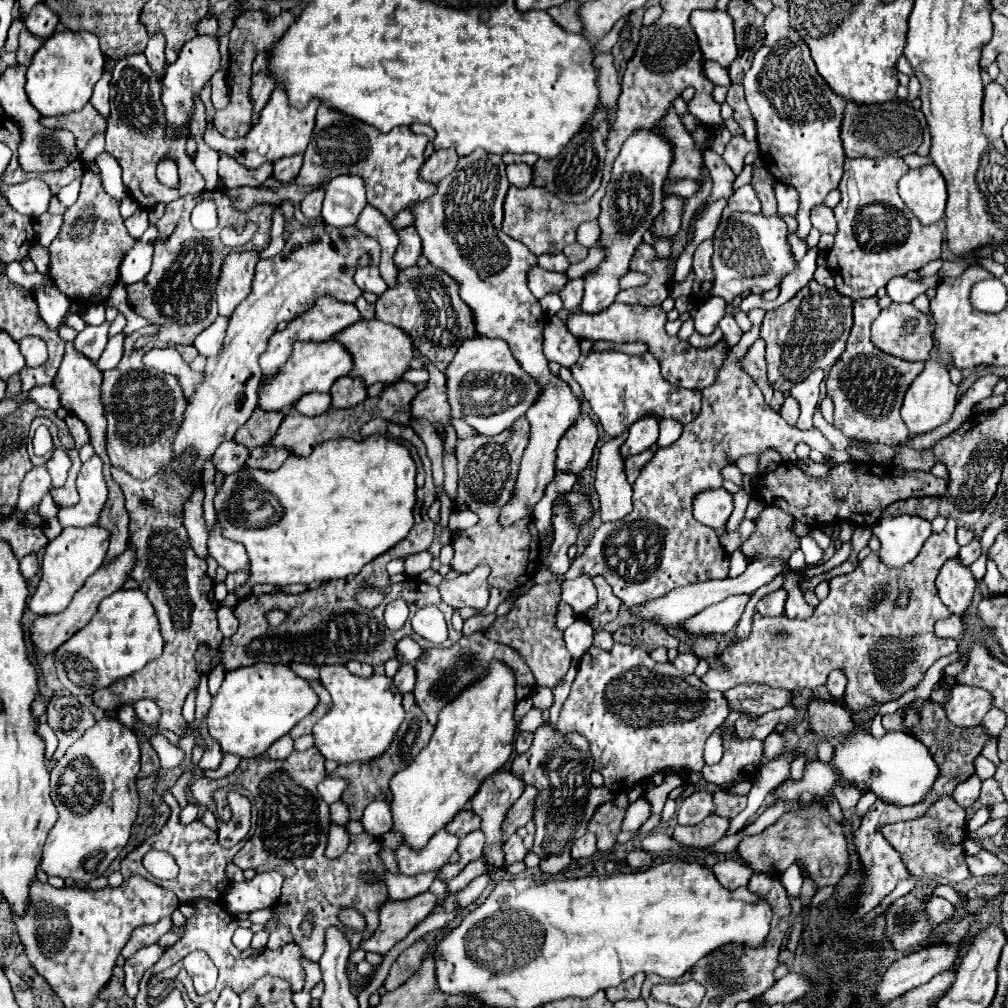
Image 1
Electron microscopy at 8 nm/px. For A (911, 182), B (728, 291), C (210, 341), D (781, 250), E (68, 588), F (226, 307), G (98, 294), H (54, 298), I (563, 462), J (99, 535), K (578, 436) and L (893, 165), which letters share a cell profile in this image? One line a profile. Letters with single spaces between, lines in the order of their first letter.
A
B D
C
E J
F
G
H
I K
L

